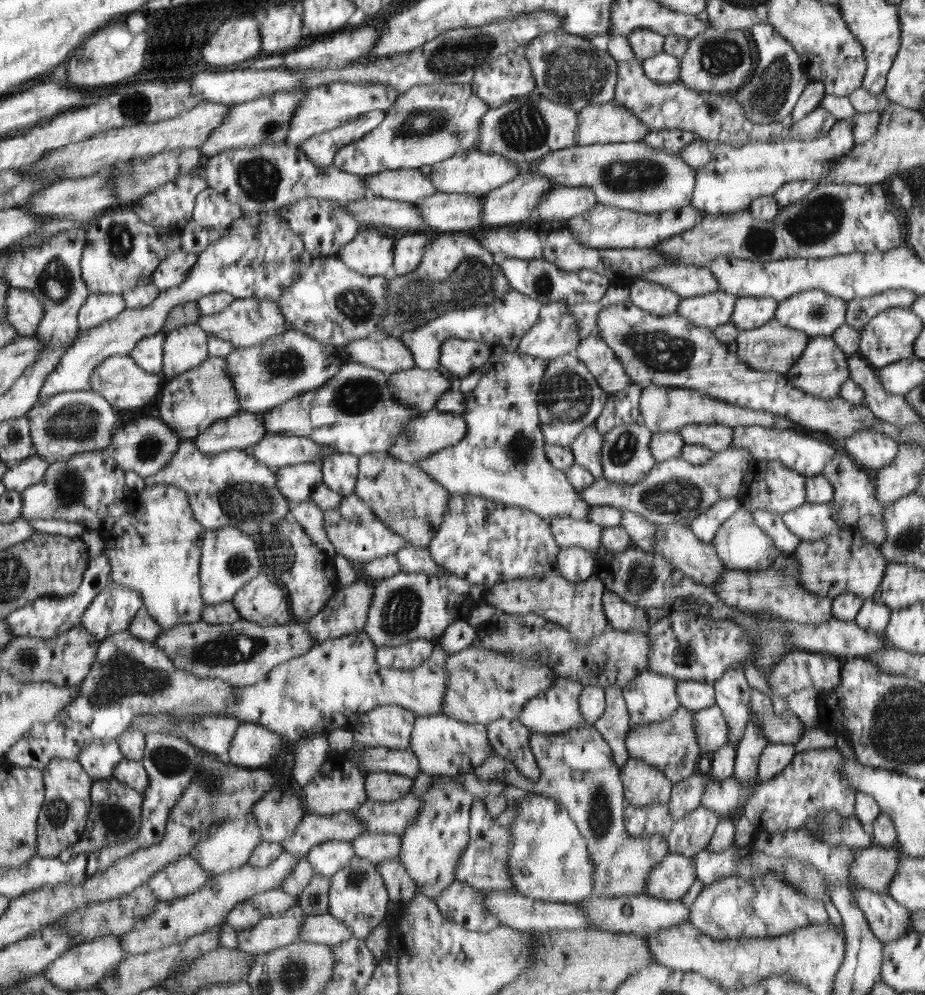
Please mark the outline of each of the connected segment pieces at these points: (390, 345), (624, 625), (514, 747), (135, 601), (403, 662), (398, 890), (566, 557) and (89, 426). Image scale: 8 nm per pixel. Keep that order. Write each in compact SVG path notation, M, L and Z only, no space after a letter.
M368 336L341 347L347 360L388 375L415 367L412 352L400 339Z
M604 588L603 602L609 624L618 631L649 632L653 622L646 617L646 610L631 605L612 590Z
M500 719L485 727L492 752L512 762L529 782L538 783L541 771L529 746L531 732L517 719Z
M110 580L107 587L96 595L92 604L86 608L79 624L85 625L88 632L96 637L96 640L103 641L118 631L124 631L130 626L130 621L138 614L138 610L144 607L140 593L136 589L130 589L122 584Z
M418 638L400 646L376 646L375 663L390 669L416 668L434 654L435 642Z
M390 858L376 865L380 876L387 885L390 899L403 904L410 904L416 894L420 894L415 880L410 878L405 867L398 859Z
M560 546L560 552L556 556L558 572L574 584L586 582L593 575L595 565L594 555L576 546L570 546L570 548Z
M92 390L63 392L46 399L46 401L37 401L35 406L32 407L26 414L26 417L31 424L31 438L35 444L36 455L41 456L45 461L48 461L49 465L60 460L68 460L70 457L72 457L72 455L78 455L86 451L100 451L100 449L104 449L104 446L108 446L108 444L110 444L110 440L112 440L112 438L110 438L110 430L112 430L114 422L116 422L116 426L118 426L118 418L114 416L114 410L110 410L110 402L105 397L100 395L100 393Z

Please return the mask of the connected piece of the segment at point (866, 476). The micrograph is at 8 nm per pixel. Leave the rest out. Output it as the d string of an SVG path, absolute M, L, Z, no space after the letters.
M846 452L836 453L822 469L822 476L826 478L834 489L834 504L836 509L839 509L840 526L842 529L854 530L857 522L862 516L872 516L879 519L879 522L886 522L883 516L884 507L876 500L874 494L873 473L856 464L856 461L850 458Z

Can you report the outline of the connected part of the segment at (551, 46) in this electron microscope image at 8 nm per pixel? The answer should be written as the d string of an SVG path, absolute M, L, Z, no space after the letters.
M560 28L532 40L523 50L532 64L536 93L548 101L566 104L578 113L588 105L610 102L615 95L618 66L606 50L598 50L586 38L568 34Z

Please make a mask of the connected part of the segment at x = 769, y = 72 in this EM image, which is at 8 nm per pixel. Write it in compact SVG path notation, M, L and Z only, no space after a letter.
M770 22L755 24L748 32L760 59L756 63L756 76L752 76L752 80L735 93L736 100L744 108L744 116L754 124L783 122L793 111L802 91L812 81L808 78L794 46L784 41Z

